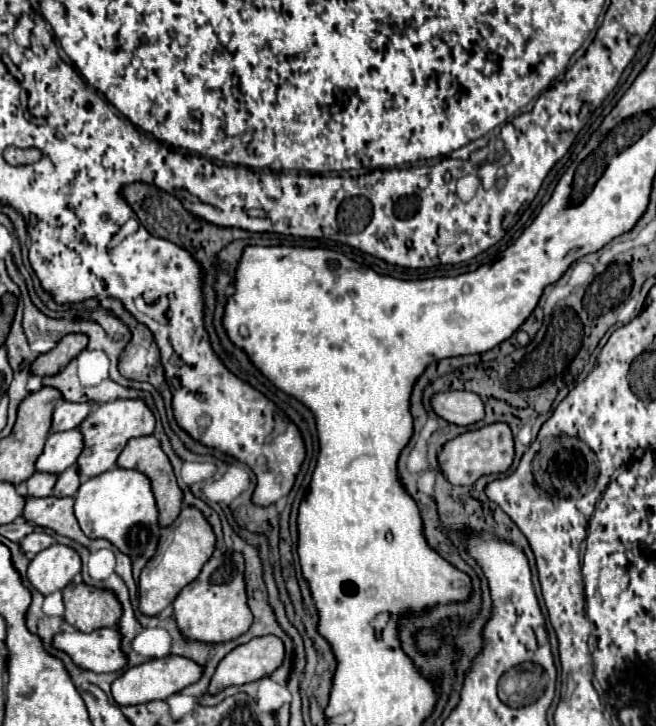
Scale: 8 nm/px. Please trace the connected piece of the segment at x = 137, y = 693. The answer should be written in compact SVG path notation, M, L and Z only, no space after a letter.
M169 655L165 659L151 659L143 665L125 669L123 675L111 685L111 691L117 705L139 705L139 703L149 703L155 699L167 699L169 695L175 695L181 689L197 683L197 679L201 679L201 667L197 667L193 659Z

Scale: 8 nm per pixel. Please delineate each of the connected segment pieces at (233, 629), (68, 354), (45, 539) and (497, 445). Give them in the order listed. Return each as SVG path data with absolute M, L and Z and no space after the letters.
M233 551L223 553L221 557L211 557L201 569L199 577L183 587L173 601L173 617L181 633L197 641L221 643L243 635L253 623L253 613L247 605L243 555L239 551Z
M71 333L65 335L49 353L39 355L33 365L31 373L33 375L55 375L57 371L63 371L71 359L75 359L89 343L89 337L83 333Z
M41 529L41 531L35 531L35 533L31 533L31 535L27 535L23 541L21 541L21 549L29 555L37 555L39 551L43 551L43 549L47 549L49 545L53 545L55 543L55 539L45 531L45 529Z
M491 423L475 431L467 431L453 441L445 443L443 451L439 453L439 465L443 475L453 485L473 485L479 477L489 473L505 473L515 457L515 443L513 433L507 423Z

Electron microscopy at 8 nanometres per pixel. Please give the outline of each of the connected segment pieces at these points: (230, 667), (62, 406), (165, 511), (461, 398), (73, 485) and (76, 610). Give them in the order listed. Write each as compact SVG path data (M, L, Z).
M277 635L255 637L235 647L217 667L209 693L217 693L229 685L243 685L271 675L285 659L285 643Z
M59 401L55 411L53 411L53 421L51 421L51 433L55 431L69 431L75 429L83 423L85 415L93 409L95 403L69 403L69 401Z
M145 435L145 437L131 439L127 443L127 447L121 451L121 455L117 459L117 465L123 467L123 469L137 469L137 471L145 473L151 479L151 487L153 487L153 493L155 493L155 499L157 499L157 507L159 507L159 525L163 525L163 527L171 525L177 519L177 515L181 513L183 491L177 485L177 479L175 479L175 473L173 473L169 457L161 449L161 441L155 435Z
M445 391L431 399L435 413L455 425L471 425L483 419L483 401L469 391Z
M77 465L65 469L59 479L57 479L57 485L53 489L53 495L57 497L63 497L63 495L75 495L77 493L77 487L81 485L81 475L77 475Z
M85 583L67 585L63 589L63 603L63 619L83 633L101 627L115 627L123 615L121 603L111 589L97 589Z

